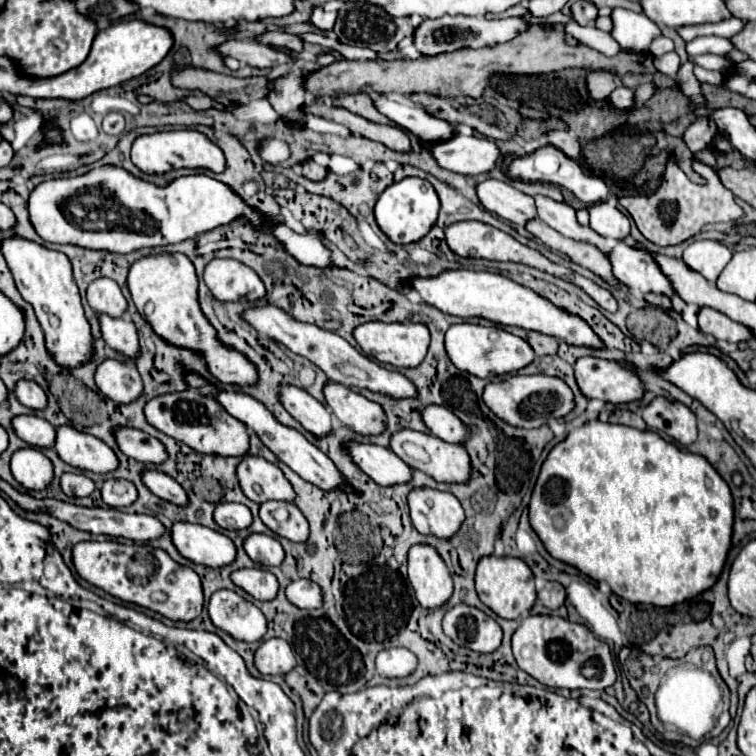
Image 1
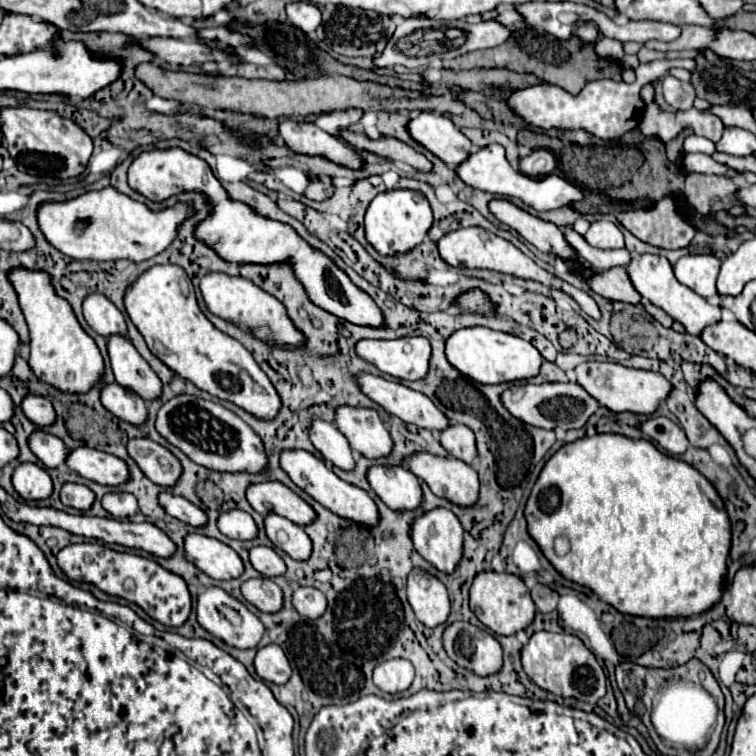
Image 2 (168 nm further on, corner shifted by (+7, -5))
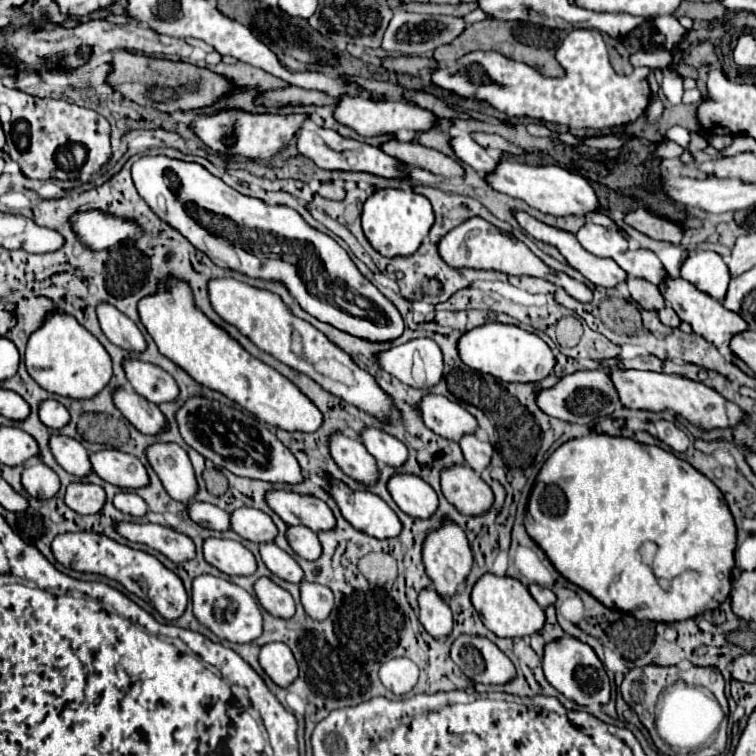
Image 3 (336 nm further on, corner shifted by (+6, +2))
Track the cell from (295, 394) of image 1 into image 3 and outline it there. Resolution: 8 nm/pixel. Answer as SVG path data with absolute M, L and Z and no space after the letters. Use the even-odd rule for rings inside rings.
M337 431L329 437L329 451L343 473L359 483L373 485L377 479L377 461L367 453L359 439L351 439Z

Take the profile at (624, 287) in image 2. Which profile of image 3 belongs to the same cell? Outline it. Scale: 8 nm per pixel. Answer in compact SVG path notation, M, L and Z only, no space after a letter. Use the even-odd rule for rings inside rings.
M627 277L627 289L631 293L631 297L643 307L643 309L649 309L649 311L657 311L665 305L665 299L661 297L659 289L645 281L645 279L639 279L639 277Z

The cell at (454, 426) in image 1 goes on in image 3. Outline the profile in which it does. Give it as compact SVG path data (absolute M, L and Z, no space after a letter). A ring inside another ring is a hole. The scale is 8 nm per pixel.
M475 433L463 435L461 441L459 441L459 447L461 447L463 455L465 455L465 463L467 463L473 471L477 471L477 473L481 473L481 471L487 467L485 463L491 461L491 453L493 453L491 443L481 441Z

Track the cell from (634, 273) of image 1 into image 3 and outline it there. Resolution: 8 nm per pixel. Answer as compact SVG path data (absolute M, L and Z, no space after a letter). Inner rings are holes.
M667 275L657 287L659 287L661 295L667 295L667 289L669 289L669 301L667 303L671 303L671 307L679 315L679 319L685 321L685 323L689 323L697 335L705 337L707 341L711 341L719 349L725 349L727 347L729 337L733 337L733 333L741 333L741 331L747 329L745 321L741 321L741 317L737 313L725 309L719 301L715 301L707 293L699 291L697 287L693 287L689 281L681 279L681 277Z

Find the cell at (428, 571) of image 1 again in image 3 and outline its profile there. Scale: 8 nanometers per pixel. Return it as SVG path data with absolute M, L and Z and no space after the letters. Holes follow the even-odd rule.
M431 587L419 593L419 619L433 637L447 637L451 633L451 609L445 599Z

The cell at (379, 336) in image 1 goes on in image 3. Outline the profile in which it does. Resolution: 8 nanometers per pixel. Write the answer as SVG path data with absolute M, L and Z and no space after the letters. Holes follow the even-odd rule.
M427 337L411 339L403 345L377 353L377 363L399 381L417 389L435 385L443 373L441 349Z

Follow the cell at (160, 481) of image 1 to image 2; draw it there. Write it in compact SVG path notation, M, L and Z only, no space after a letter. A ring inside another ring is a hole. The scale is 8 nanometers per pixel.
M162 492L160 494L160 504L164 506L164 510L170 516L182 520L184 524L190 524L194 528L202 528L204 524L208 524L208 516L204 516L204 510L196 508L192 502L188 502L182 496L172 496L168 492Z

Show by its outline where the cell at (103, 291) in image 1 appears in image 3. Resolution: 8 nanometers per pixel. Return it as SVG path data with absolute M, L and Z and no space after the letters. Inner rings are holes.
M109 303L97 305L97 319L101 325L101 331L105 337L115 343L117 347L133 353L133 351L145 351L145 337L139 331L139 327L117 307Z

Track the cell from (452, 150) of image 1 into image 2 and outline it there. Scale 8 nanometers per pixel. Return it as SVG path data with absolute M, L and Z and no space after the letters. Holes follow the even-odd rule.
M490 144L486 148L480 148L480 150L472 152L470 158L456 168L456 172L458 172L458 176L464 184L468 184L472 188L478 188L478 190L484 190L484 192L490 192L490 194L500 196L500 198L518 198L526 206L534 208L536 212L548 212L548 210L564 208L564 206L570 206L574 202L582 200L580 188L574 186L572 182L568 182L562 176L548 174L548 176L542 176L542 178L536 180L536 178L530 178L522 172L512 170L506 156L504 156L504 148L500 144Z

